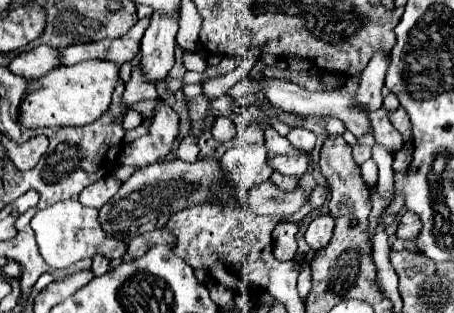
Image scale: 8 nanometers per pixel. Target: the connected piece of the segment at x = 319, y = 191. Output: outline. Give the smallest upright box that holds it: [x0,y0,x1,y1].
[310,186,328,208]

